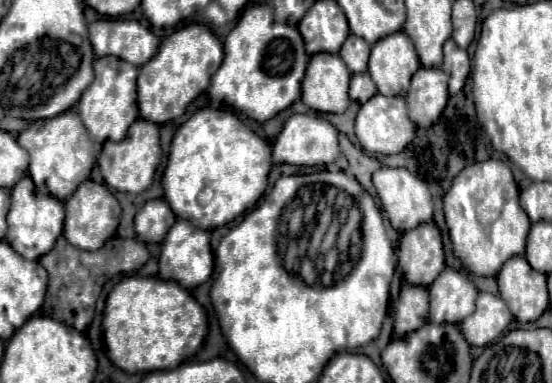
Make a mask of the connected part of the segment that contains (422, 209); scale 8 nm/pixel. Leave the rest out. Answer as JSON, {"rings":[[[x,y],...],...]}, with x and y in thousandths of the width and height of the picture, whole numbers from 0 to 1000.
{"rings":[[[701,433],[687,439],[676,454],[676,486],[690,517],[694,548],[701,554],[708,590],[719,606],[737,606],[748,601],[748,590],[784,574],[784,522],[774,480],[759,470],[752,454],[745,454],[737,439],[701,439]]]}

